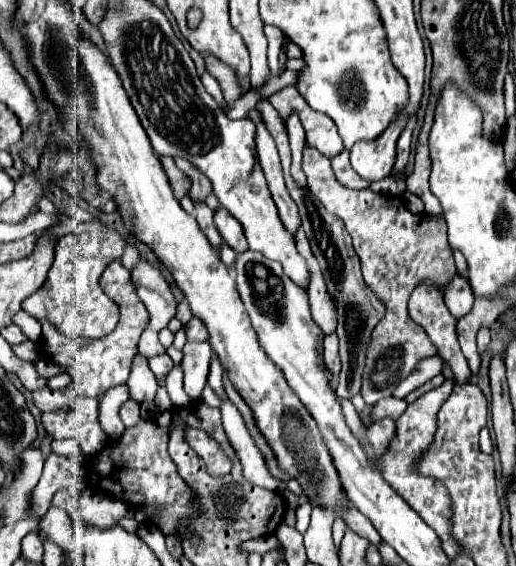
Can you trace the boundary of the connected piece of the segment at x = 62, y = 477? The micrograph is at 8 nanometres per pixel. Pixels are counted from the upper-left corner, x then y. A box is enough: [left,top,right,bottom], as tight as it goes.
[32,453,84,517]

